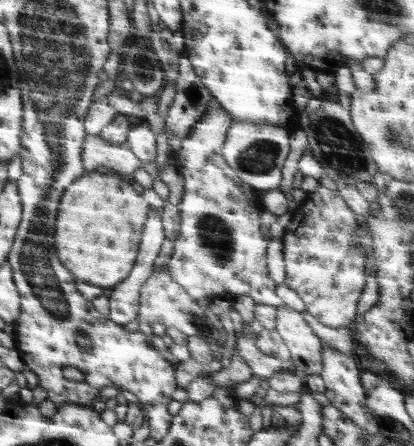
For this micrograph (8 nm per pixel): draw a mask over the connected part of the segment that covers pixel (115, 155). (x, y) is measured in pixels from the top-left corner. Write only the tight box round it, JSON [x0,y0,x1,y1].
[83,135,143,175]

